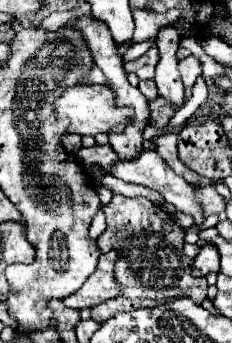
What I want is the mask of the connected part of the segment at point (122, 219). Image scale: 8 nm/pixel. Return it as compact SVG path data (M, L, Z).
M113 194L111 202L103 206L107 222L113 222L113 230L107 226L97 238L97 245L102 252L116 249L114 240L121 240L123 252L119 250L119 258L115 262L115 282L121 288L121 294L113 300L105 300L91 308L91 318L95 322L105 322L111 314L119 310L135 310L135 308L153 308L171 298L193 298L201 304L207 298L207 278L193 278L191 266L193 260L185 256L185 230L175 222L171 214L167 214L161 206L149 202L143 196L127 198L121 194Z

